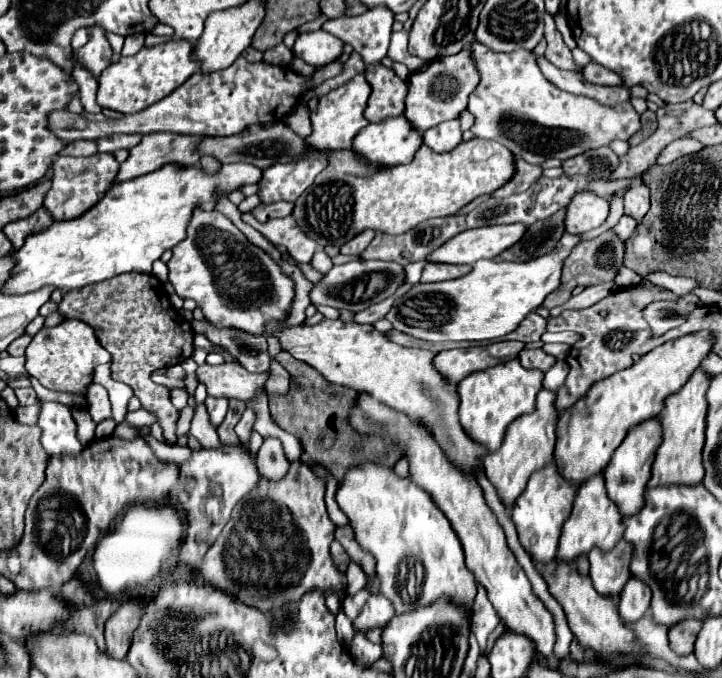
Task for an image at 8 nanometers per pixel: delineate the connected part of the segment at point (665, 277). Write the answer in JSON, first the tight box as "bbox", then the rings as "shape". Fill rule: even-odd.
{"bbox":[644,271,700,295],"shape":[[[654,271],[654,273],[648,273],[644,277],[644,281],[652,281],[654,285],[662,285],[664,289],[676,293],[676,295],[688,295],[692,293],[696,287],[700,287],[700,283],[692,277],[680,277],[680,275],[668,275],[668,273],[662,273],[662,271]]]}

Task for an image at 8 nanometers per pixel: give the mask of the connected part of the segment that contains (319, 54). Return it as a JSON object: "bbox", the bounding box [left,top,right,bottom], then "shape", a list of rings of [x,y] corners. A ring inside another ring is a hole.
{"bbox":[292,29,344,67],"shape":[[[320,29],[314,33],[300,33],[292,47],[292,53],[306,61],[308,65],[320,67],[336,61],[338,55],[342,53],[342,45],[344,43],[340,39]]]}

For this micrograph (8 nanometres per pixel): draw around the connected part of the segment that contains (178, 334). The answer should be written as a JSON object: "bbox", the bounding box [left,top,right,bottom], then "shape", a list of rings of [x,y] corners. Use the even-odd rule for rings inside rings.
{"bbox":[58,273,194,445],"shape":[[[124,273],[92,287],[68,291],[58,305],[58,311],[64,319],[80,319],[94,329],[100,345],[112,355],[112,379],[132,387],[142,407],[158,417],[158,423],[164,431],[164,441],[174,445],[178,409],[170,403],[170,390],[155,384],[150,375],[156,369],[164,369],[192,357],[194,331],[190,321],[184,319],[180,313],[176,323],[176,311],[168,301],[164,285],[154,275]]]}

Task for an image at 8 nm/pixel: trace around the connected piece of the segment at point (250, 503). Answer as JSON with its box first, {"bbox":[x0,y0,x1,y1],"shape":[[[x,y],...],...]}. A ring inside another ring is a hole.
{"bbox":[198,461,346,613],"shape":[[[294,461],[290,465],[290,471],[280,481],[268,481],[260,479],[260,483],[234,507],[230,521],[214,541],[214,545],[208,549],[206,557],[202,559],[202,565],[198,567],[198,579],[204,585],[212,585],[224,593],[230,593],[238,597],[240,603],[252,605],[262,613],[268,613],[272,609],[284,609],[292,603],[298,603],[300,597],[308,591],[334,591],[338,599],[346,599],[346,577],[336,571],[332,557],[330,557],[330,543],[334,541],[334,529],[336,525],[330,521],[324,505],[324,481],[312,473],[306,465],[300,461]],[[248,531],[254,533],[254,545],[252,555],[248,557]]]}

